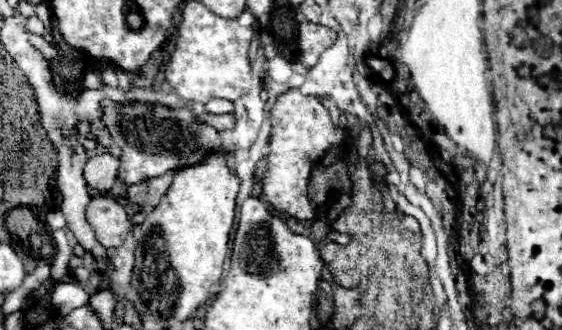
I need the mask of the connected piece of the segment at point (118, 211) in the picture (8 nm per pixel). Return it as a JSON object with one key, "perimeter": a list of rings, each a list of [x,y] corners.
{"perimeter":[[[98,195],[90,201],[86,217],[96,233],[98,243],[106,249],[120,247],[132,229],[132,223],[128,221],[124,207],[106,195]]]}

